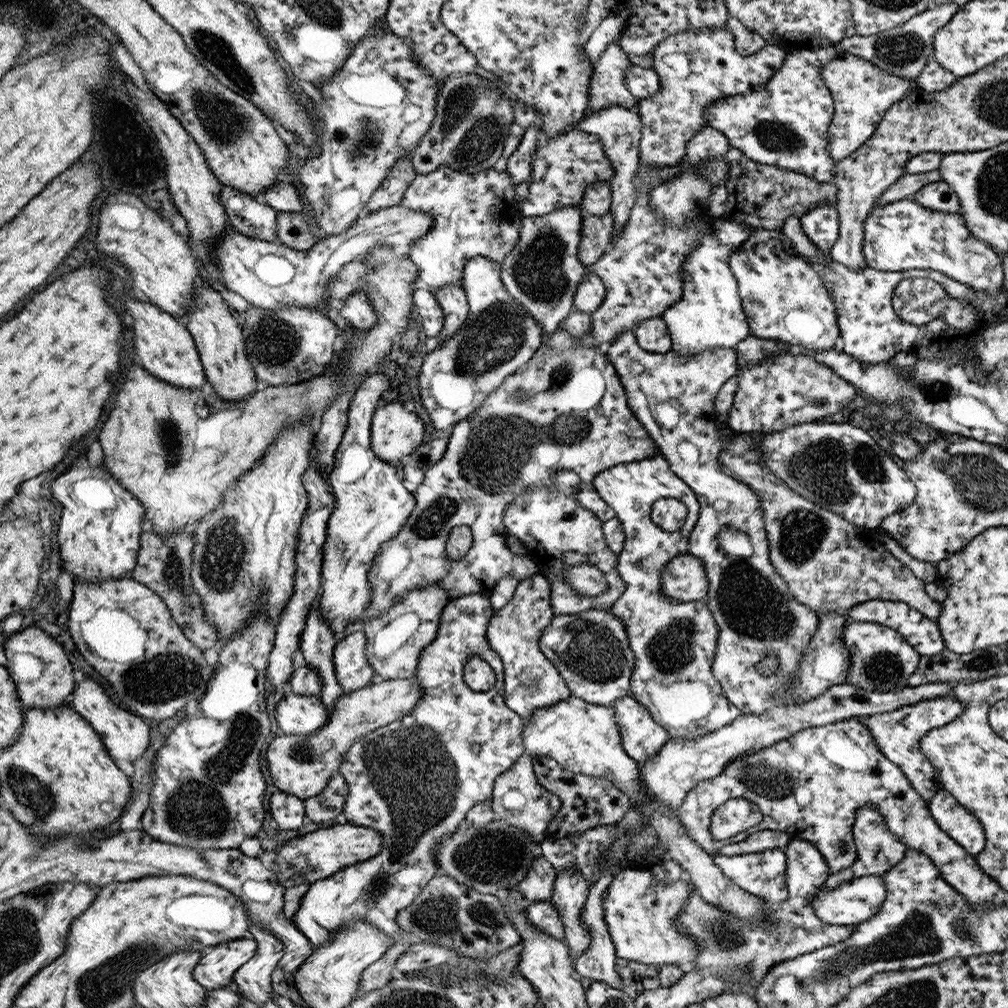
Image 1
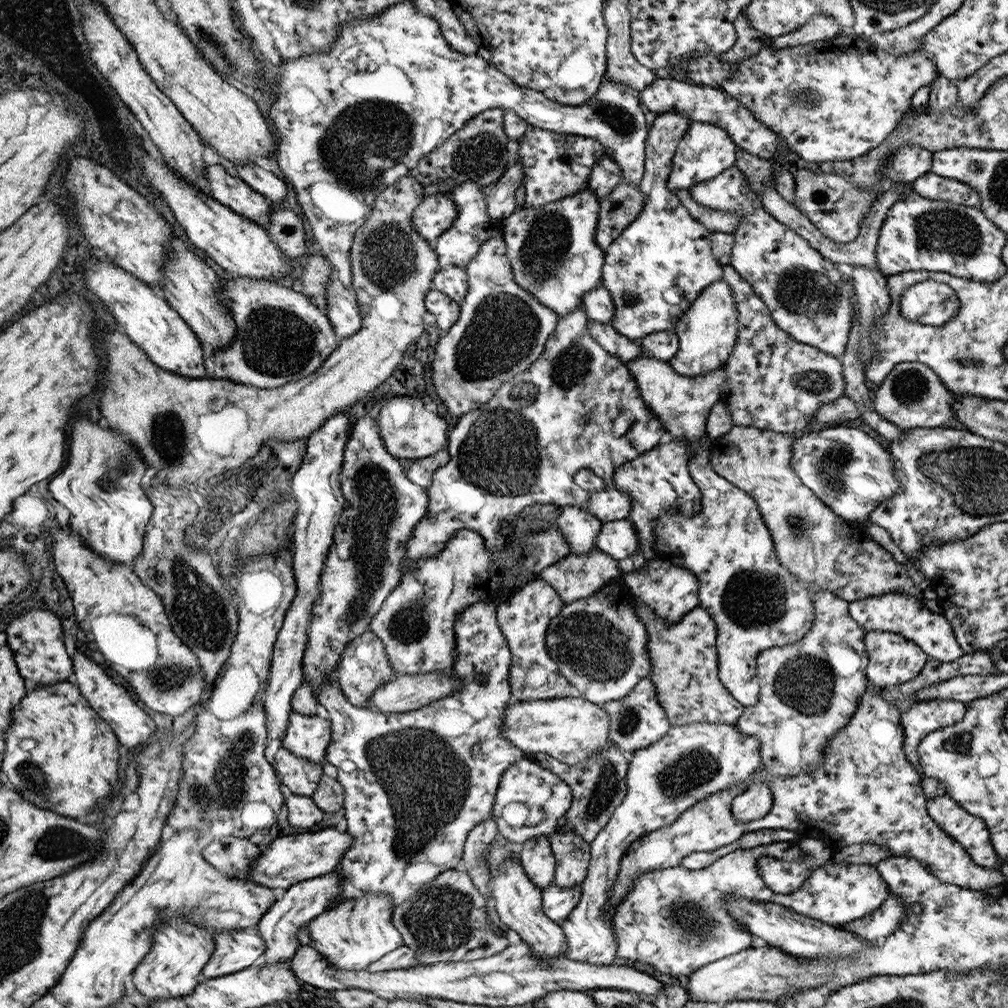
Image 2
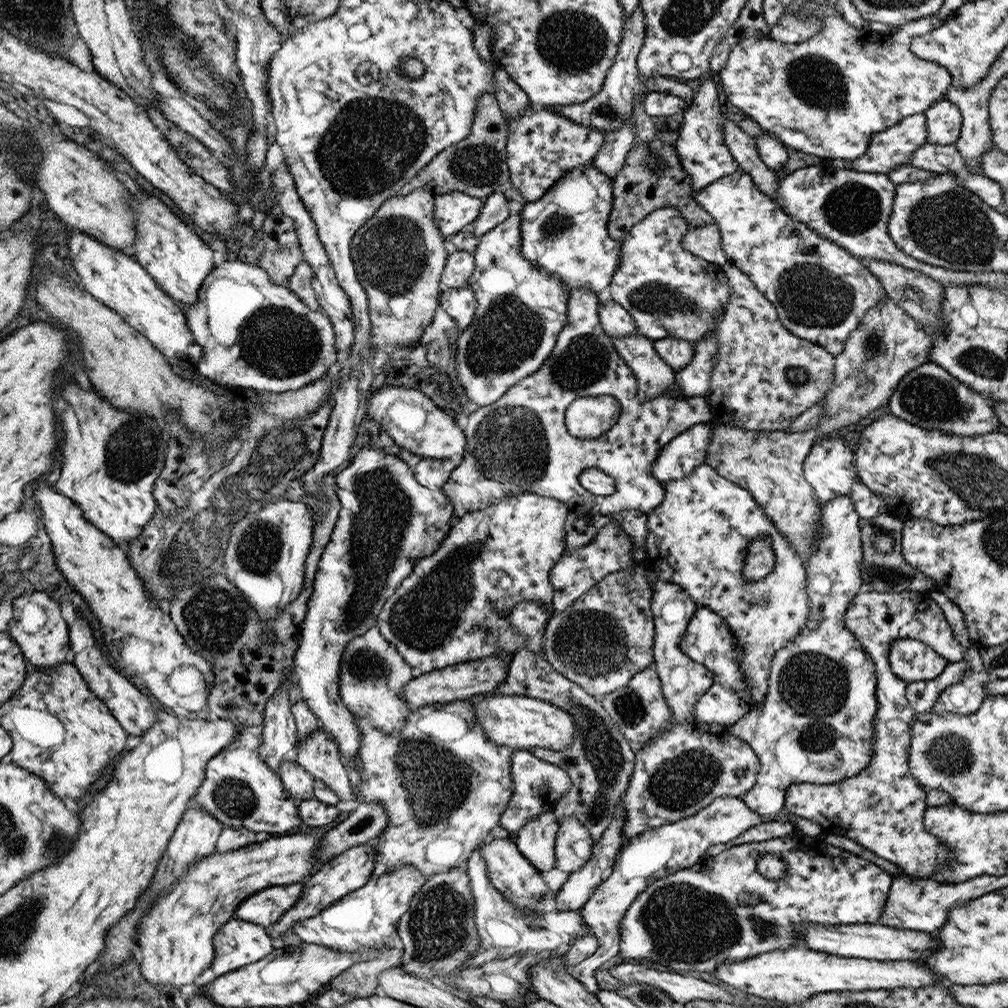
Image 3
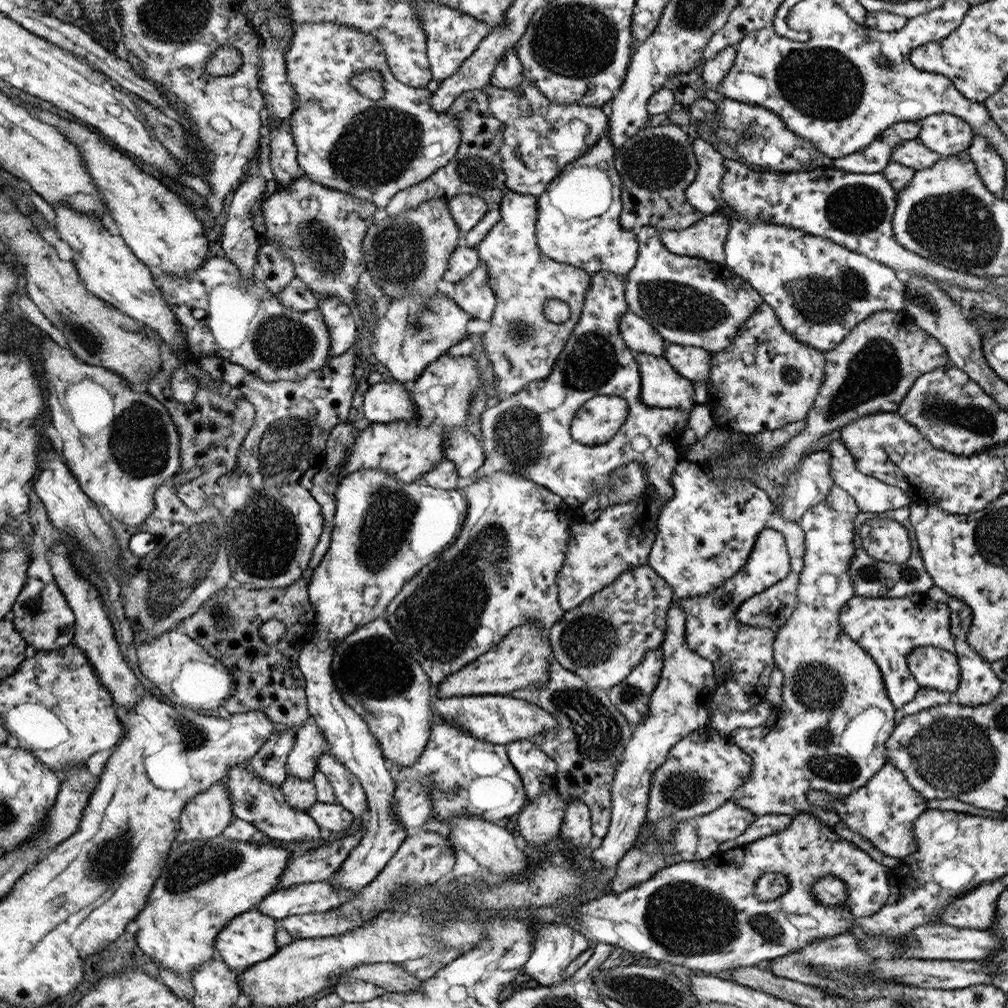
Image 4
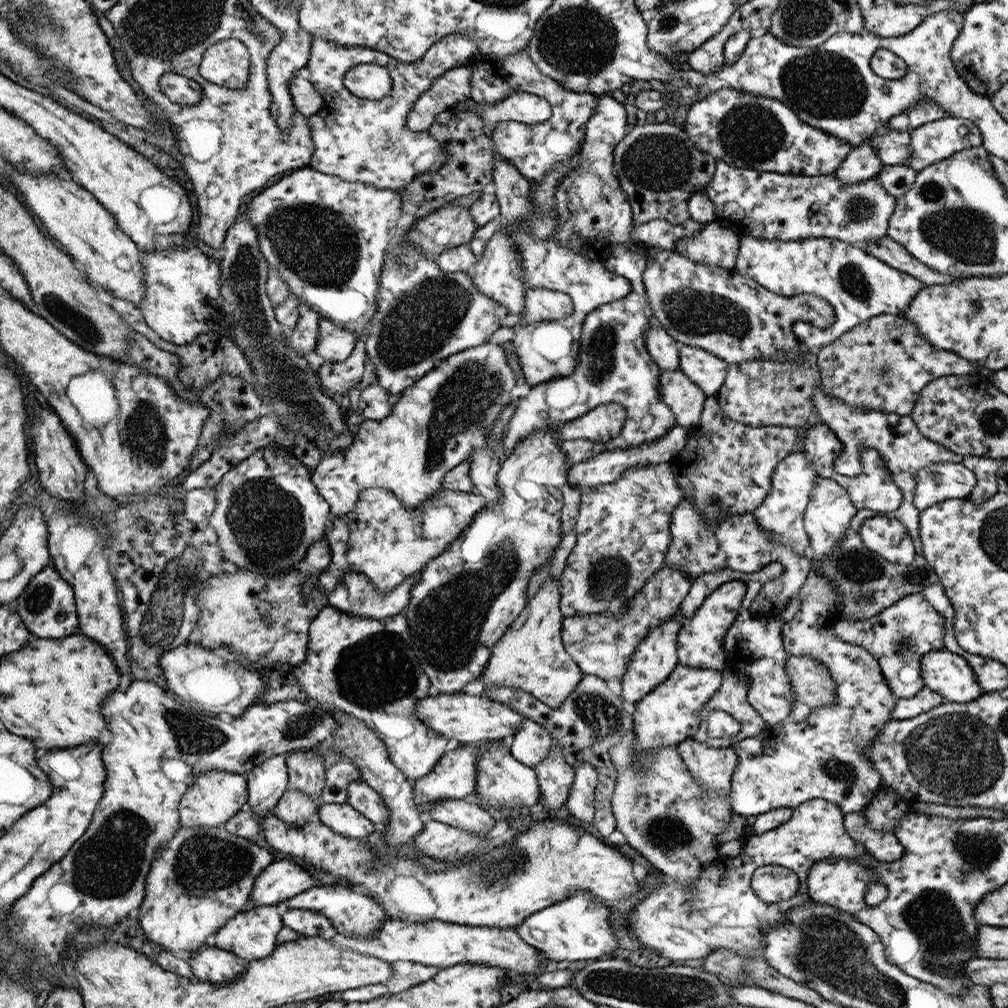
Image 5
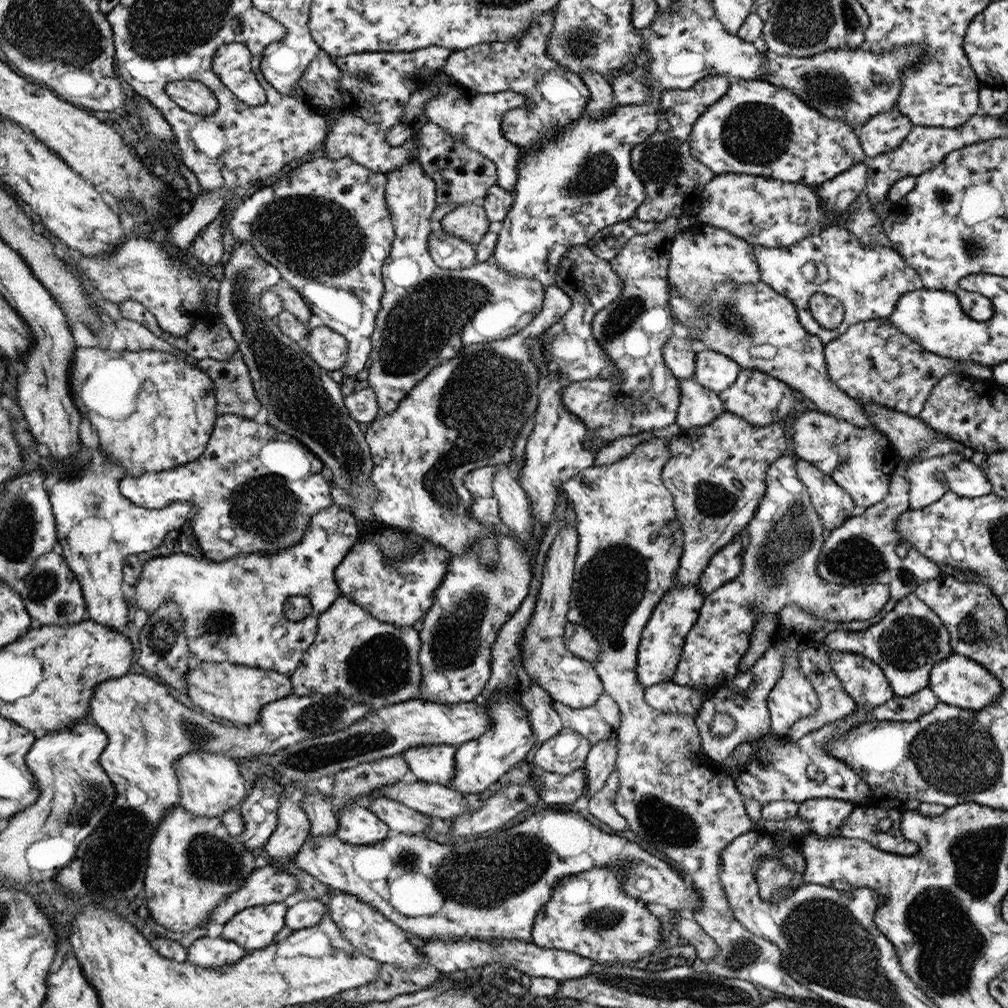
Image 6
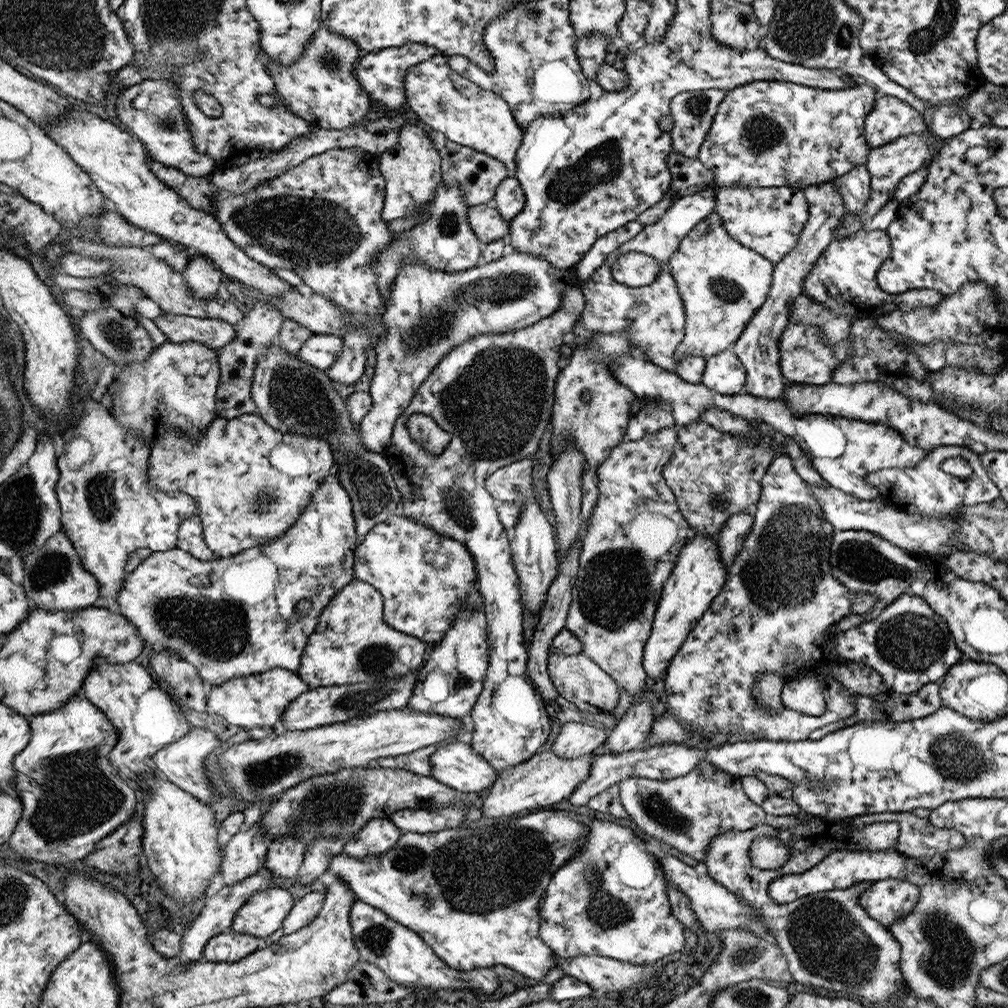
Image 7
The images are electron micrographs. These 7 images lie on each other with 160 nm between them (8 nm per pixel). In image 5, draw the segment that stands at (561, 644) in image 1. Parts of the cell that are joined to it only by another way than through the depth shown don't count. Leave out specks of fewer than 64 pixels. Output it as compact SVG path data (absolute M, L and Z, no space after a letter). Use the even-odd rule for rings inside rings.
M664 566L658 573L648 578L647 584L644 585L636 594L627 602L627 605L616 614L596 613L583 614L573 617L564 617L563 619L563 642L566 644L568 655L579 664L580 671L584 674L595 675L604 681L612 680L612 678L622 678L628 670L628 663L632 660L632 655L636 653L641 642L647 637L649 632L656 629L657 626L671 620L673 616L680 612L681 602L687 596L691 589L693 581L681 570L672 570Z

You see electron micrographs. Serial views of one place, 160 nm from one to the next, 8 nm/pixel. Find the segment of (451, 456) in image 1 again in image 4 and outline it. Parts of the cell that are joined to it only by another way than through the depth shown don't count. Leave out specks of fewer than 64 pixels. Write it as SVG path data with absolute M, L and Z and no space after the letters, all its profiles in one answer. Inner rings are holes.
M603 270L592 273L583 314L579 324L576 325L576 334L571 334L572 342L568 342L568 350L564 350L564 354L560 356L560 362L556 361L556 370L546 378L532 381L519 393L505 396L500 402L483 412L480 430L482 430L481 442L486 460L484 460L484 466L473 474L471 482L480 481L499 470L515 472L515 474L521 474L526 480L531 479L532 482L538 482L540 486L546 486L554 494L560 495L565 504L578 509L595 494L610 492L610 488L613 488L611 481L613 470L620 470L620 467L626 467L632 463L642 463L646 465L645 481L649 496L659 502L667 502L674 496L675 490L671 485L671 477L675 466L680 462L678 445L683 440L690 413L680 408L648 406L642 399L642 374L639 373L639 363L636 362L635 352L627 346L620 330L620 318L624 318L626 313L630 312L626 299L626 275L616 276ZM600 394L625 398L629 404L629 415L614 438L608 442L599 446L578 443L570 435L570 422L586 400Z

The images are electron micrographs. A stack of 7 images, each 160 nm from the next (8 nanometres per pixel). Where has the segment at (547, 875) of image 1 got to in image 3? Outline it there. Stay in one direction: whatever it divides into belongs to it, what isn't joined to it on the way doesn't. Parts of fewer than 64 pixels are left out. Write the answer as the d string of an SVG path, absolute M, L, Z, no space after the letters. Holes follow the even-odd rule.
M553 811L534 816L525 824L514 838L516 846L541 872L555 876L555 840L558 820Z

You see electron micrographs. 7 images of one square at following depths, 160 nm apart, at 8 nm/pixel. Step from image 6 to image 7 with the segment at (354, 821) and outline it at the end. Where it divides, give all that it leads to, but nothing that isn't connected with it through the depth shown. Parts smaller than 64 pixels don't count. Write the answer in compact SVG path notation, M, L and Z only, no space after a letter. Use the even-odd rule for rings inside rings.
M371 818L355 835L344 840L343 852L356 858L387 853L402 834L389 818Z

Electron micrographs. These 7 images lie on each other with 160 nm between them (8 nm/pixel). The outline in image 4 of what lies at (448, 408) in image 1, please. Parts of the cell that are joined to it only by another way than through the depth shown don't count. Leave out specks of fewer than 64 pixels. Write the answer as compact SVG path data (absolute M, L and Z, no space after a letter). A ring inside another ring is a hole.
M507 187L502 193L500 221L488 231L476 250L479 260L487 266L489 282L496 295L490 330L481 338L483 352L494 373L492 386L505 397L519 393L532 381L546 378L552 372L558 355L582 317L591 274L583 268L556 262L540 251L535 236L539 198L512 192ZM553 298L559 298L571 307L572 316L567 322L555 324L546 318L545 304Z

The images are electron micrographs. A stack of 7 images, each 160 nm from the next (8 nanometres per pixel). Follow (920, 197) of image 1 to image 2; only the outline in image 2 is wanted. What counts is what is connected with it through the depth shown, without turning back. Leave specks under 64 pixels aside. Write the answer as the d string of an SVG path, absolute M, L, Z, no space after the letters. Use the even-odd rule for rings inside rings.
M932 171L914 180L911 186L918 195L930 198L932 201L946 201L974 208L980 206L980 197L974 189L958 180L933 174Z

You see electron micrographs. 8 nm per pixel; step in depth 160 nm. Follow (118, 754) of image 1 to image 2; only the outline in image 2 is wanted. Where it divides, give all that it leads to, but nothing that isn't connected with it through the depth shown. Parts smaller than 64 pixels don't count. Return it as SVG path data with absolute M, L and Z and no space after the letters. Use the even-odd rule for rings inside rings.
M76 650L72 659L75 662L76 679L74 684L78 686L84 698L90 702L91 707L112 726L112 731L118 736L120 744L126 748L134 748L142 742L146 742L154 732L156 732L156 724L152 722L152 718L136 704L136 700L132 700L126 692L124 686L114 684L108 674L104 672L104 668L96 666L94 661L84 656L84 652Z

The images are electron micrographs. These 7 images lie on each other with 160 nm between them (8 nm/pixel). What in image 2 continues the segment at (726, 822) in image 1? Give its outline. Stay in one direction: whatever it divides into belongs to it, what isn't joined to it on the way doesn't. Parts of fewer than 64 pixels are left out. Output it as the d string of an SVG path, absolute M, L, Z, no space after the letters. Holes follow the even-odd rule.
M765 777L758 778L746 792L732 802L731 813L737 822L752 822L766 817L775 804L772 789Z

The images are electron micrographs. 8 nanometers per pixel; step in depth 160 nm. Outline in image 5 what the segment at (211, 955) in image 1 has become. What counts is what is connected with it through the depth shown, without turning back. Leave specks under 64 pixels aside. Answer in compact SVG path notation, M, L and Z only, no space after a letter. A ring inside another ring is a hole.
M277 905L257 906L235 914L216 934L215 946L230 950L238 958L248 961L262 960L271 956L277 948L277 937L283 927L283 916L278 913Z

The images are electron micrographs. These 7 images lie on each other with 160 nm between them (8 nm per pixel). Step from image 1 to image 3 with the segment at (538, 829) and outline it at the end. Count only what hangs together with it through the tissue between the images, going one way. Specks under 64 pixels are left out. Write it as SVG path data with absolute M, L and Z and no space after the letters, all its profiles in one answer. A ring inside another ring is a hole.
M514 749L511 757L511 778L514 780L515 793L512 794L512 802L503 812L499 825L515 833L534 816L554 811L556 802L560 801L572 786L571 778L565 770L534 756L530 749Z

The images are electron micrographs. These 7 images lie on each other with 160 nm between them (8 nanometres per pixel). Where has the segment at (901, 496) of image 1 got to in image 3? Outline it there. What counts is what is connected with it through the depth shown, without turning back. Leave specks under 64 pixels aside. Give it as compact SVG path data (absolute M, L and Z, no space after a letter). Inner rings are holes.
M827 436L813 444L811 449L811 453L804 462L804 471L807 481L815 489L817 499L824 504L843 494L850 496L852 487L859 478L854 460L854 447L846 442L845 437Z

